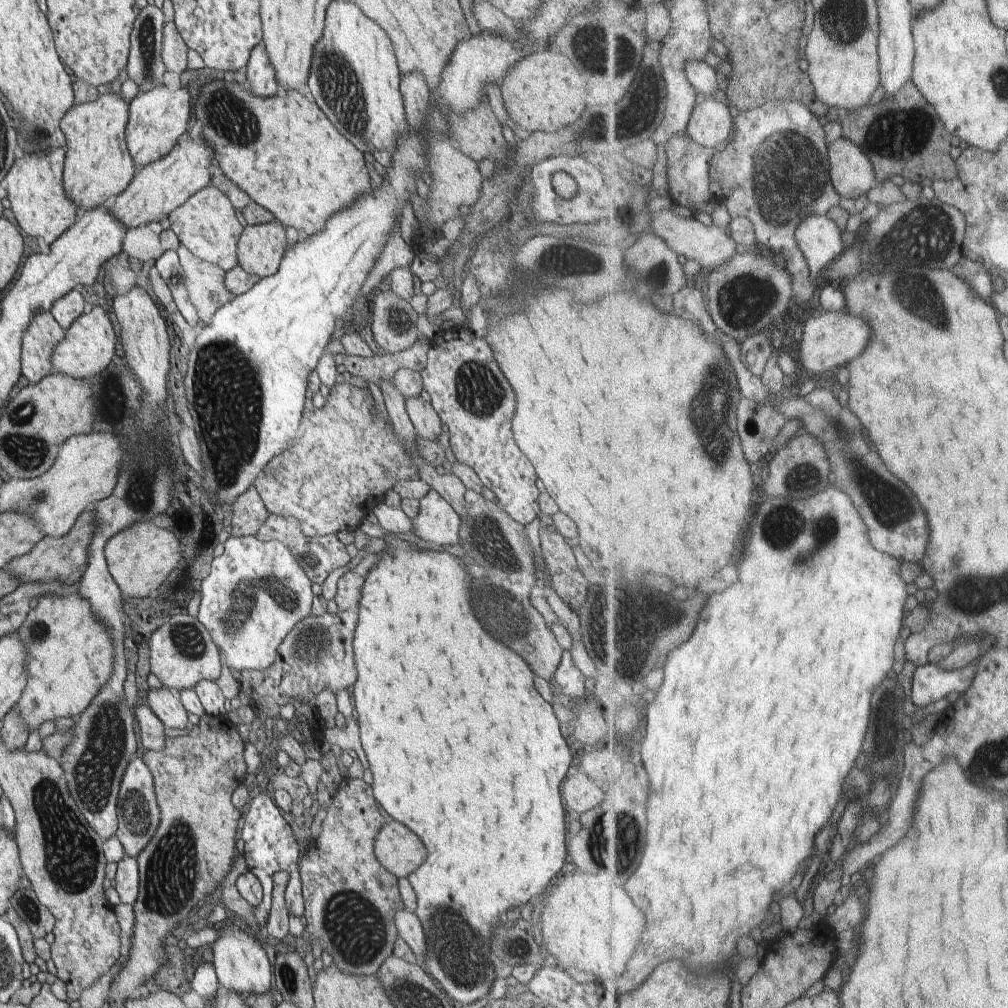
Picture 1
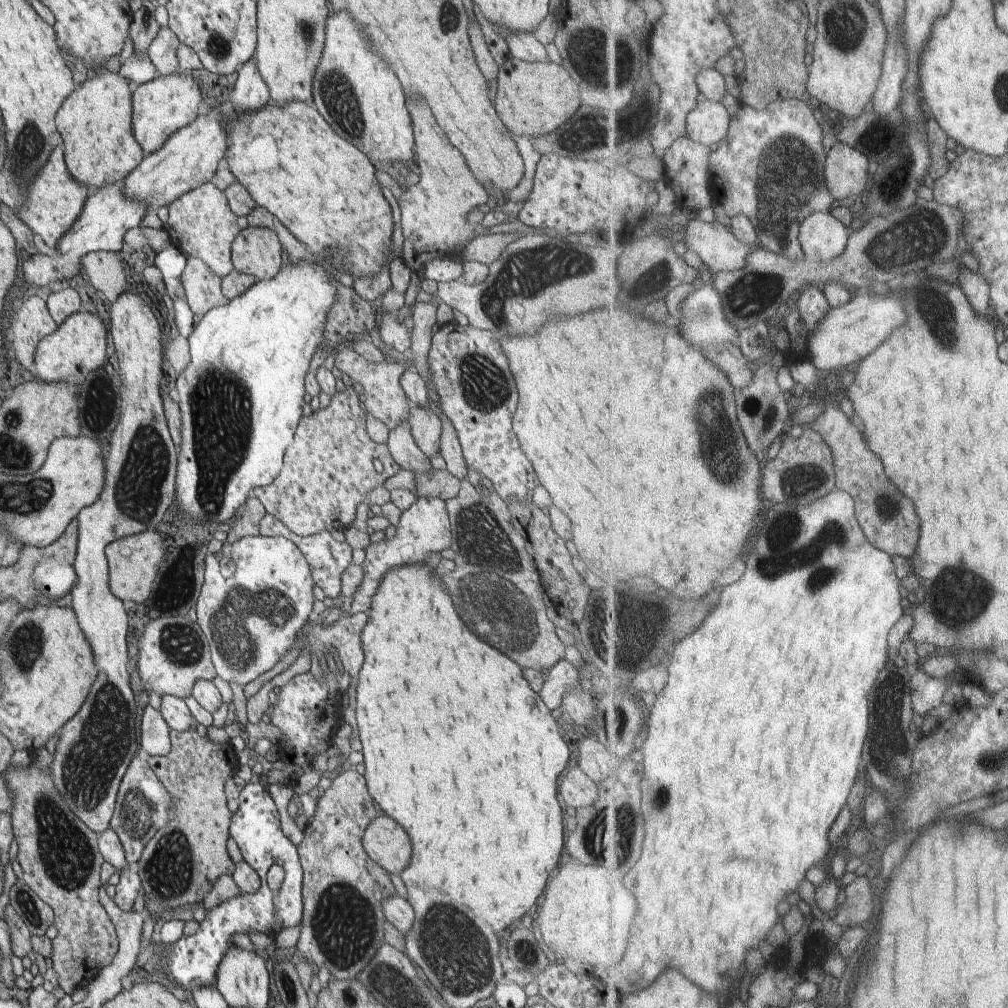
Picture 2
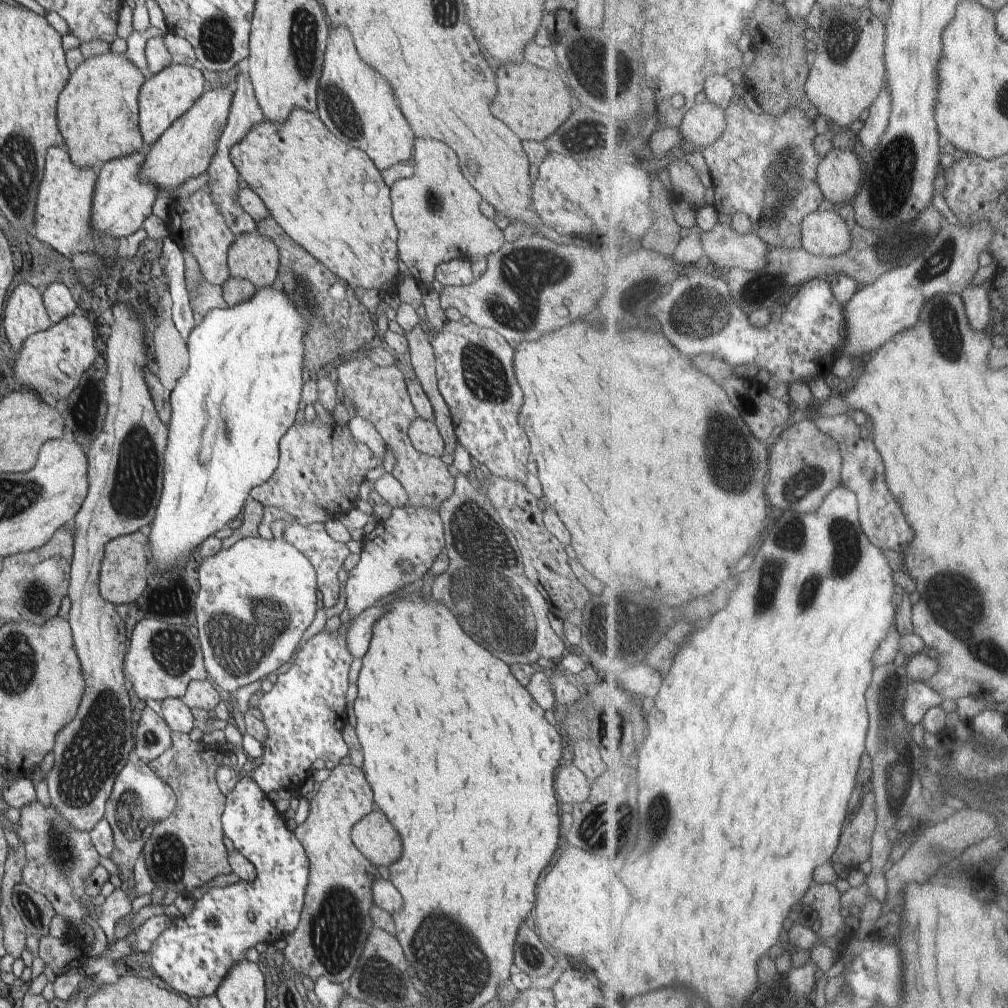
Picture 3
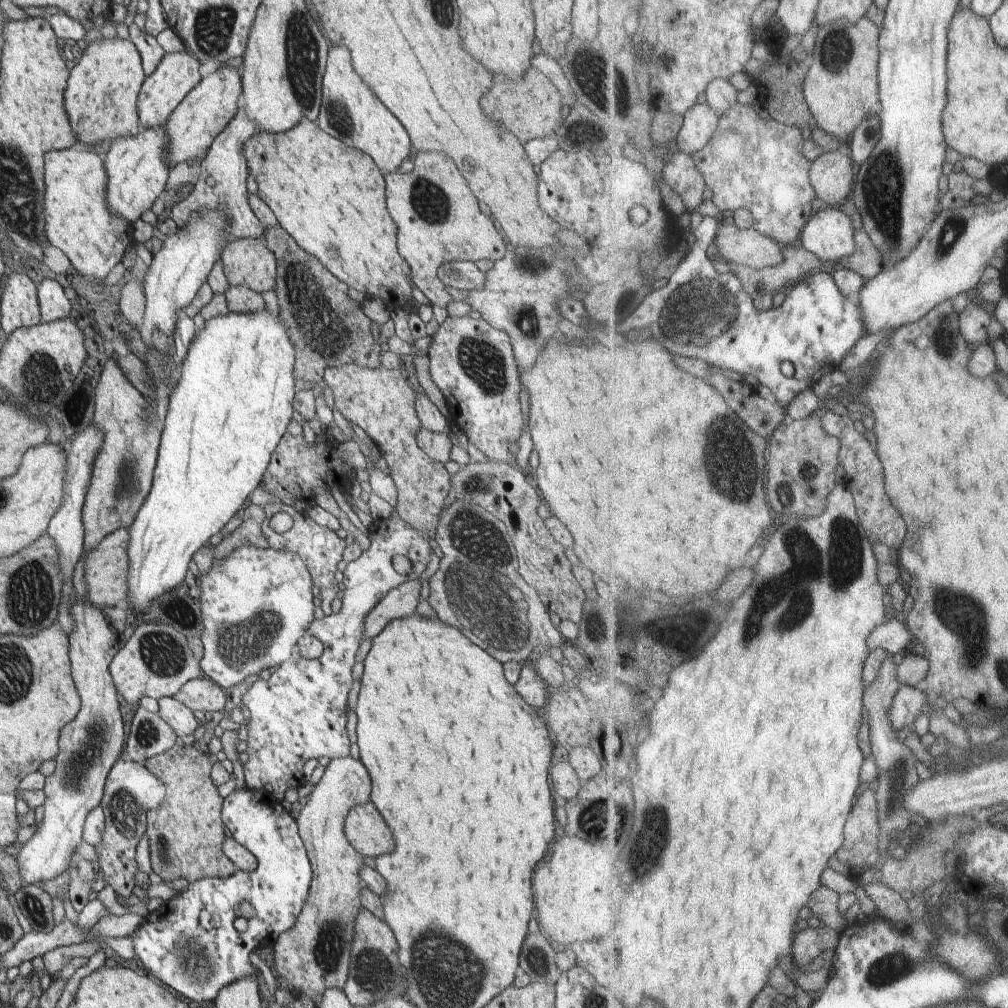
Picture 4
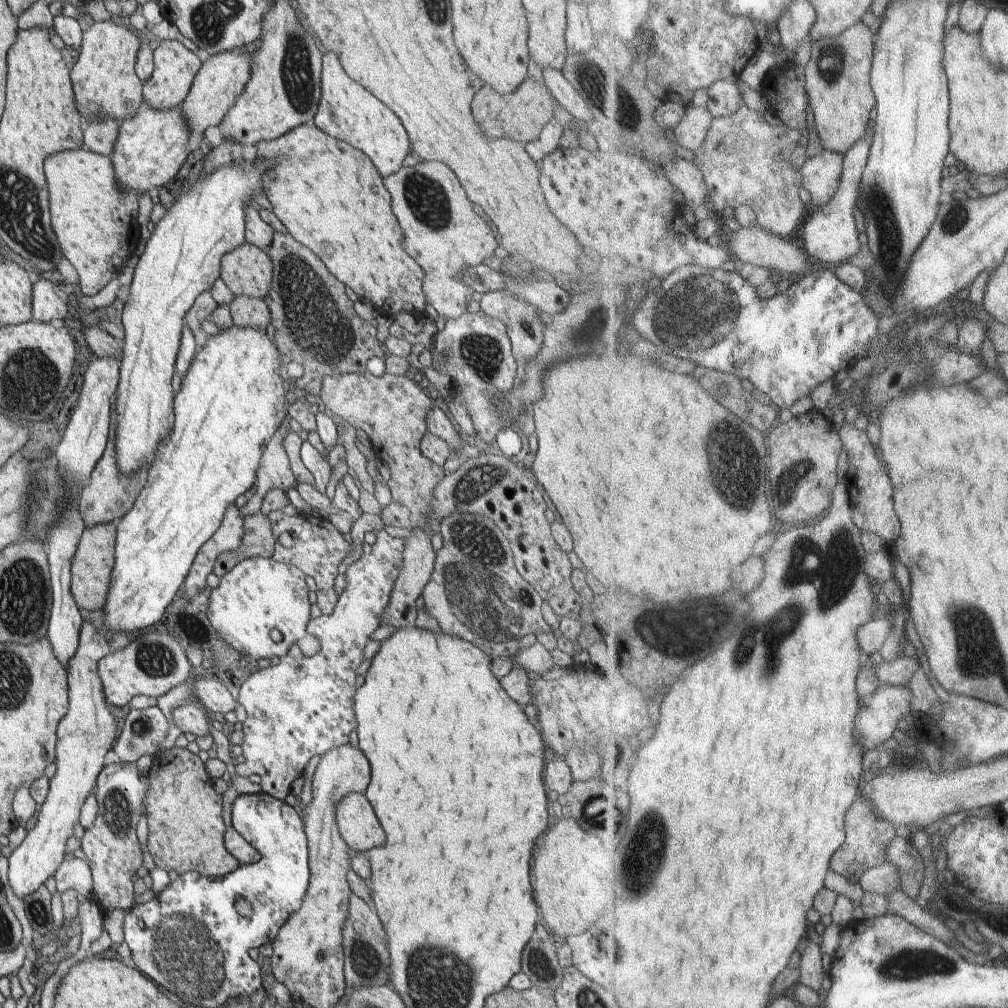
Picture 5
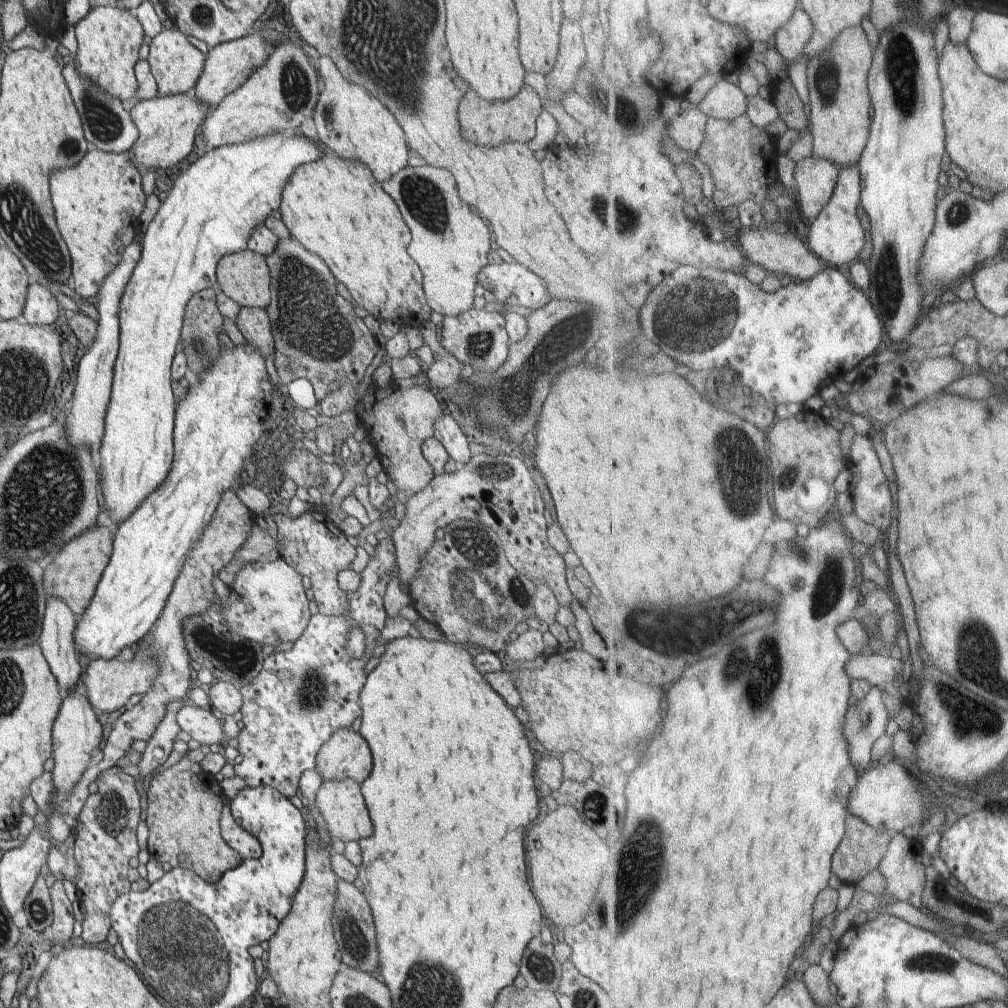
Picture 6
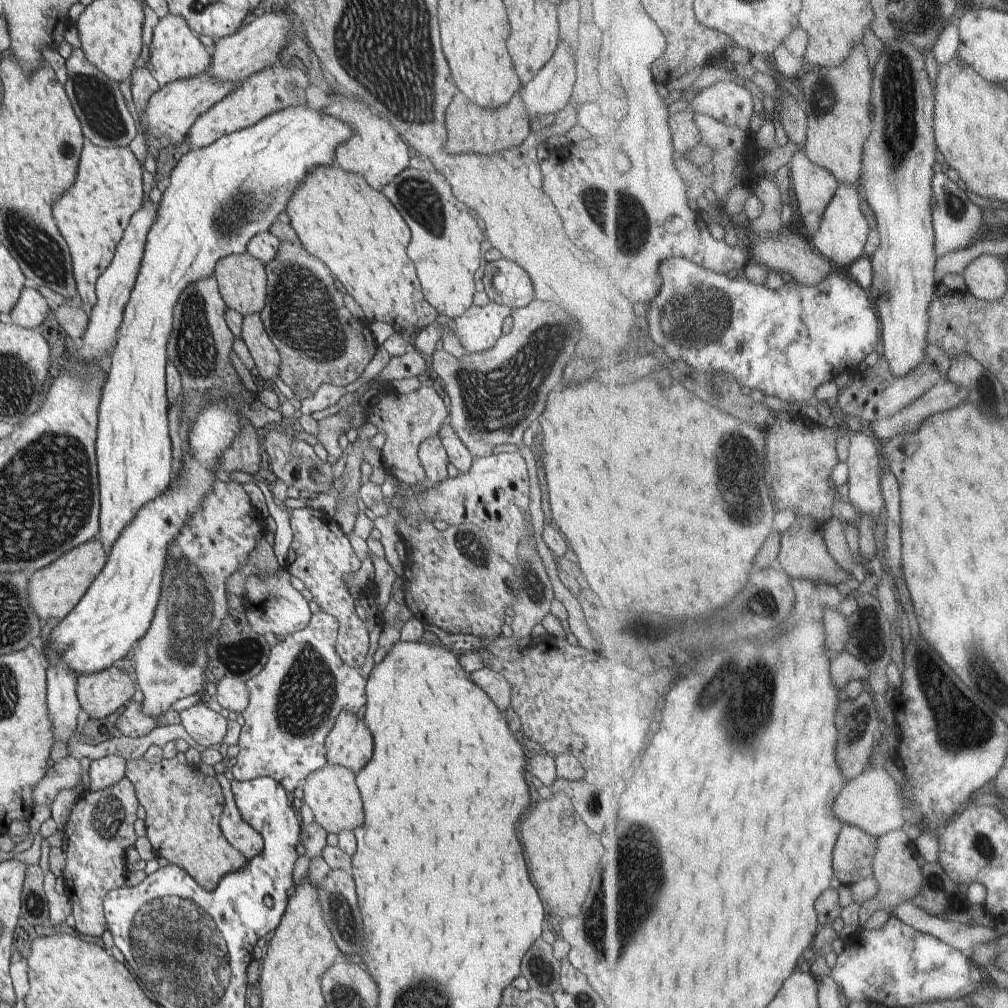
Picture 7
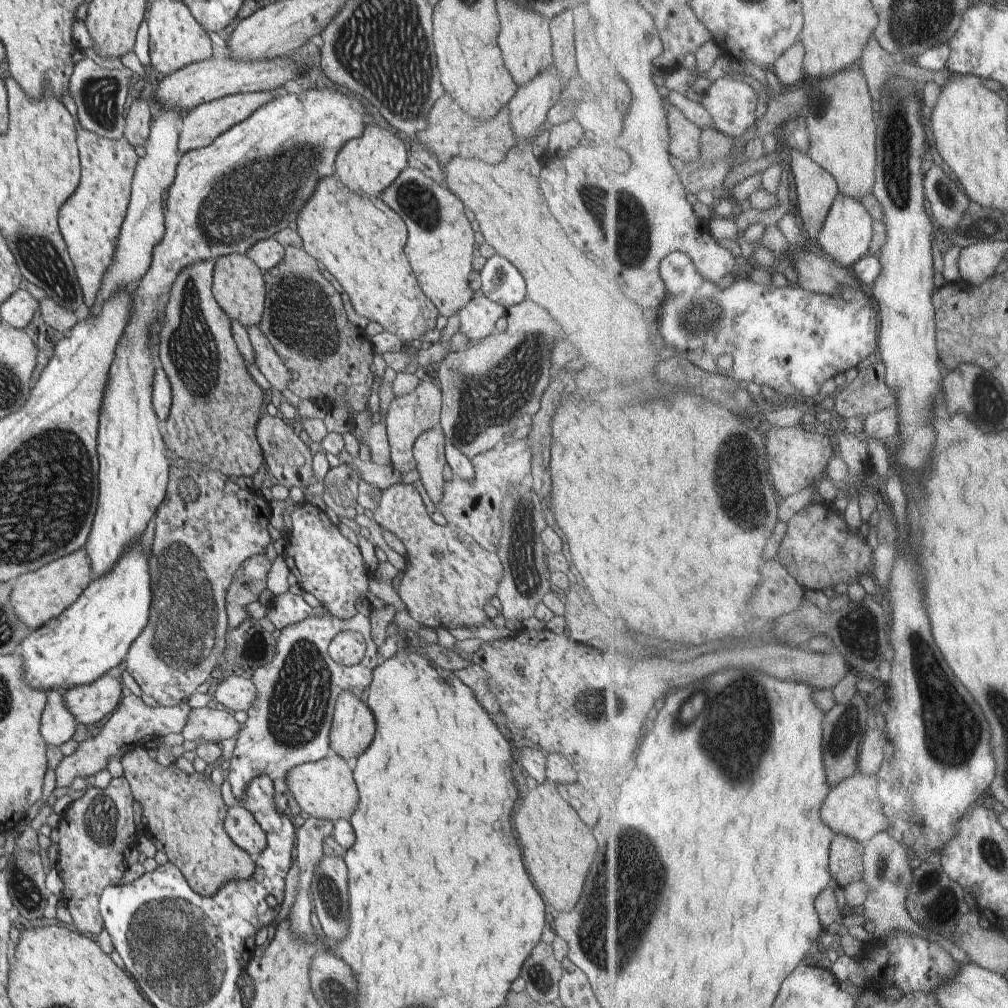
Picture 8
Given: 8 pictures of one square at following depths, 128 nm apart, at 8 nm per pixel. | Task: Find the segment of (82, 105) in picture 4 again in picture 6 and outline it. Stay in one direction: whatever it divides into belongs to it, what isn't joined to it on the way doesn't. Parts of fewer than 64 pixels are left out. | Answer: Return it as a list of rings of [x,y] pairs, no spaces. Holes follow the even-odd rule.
[[[114,3],[107,7],[94,7],[75,25],[77,53],[75,69],[85,79],[97,84],[110,96],[121,100],[122,104],[132,108],[136,103],[138,90],[135,77],[135,64],[139,61],[138,52],[144,43],[142,25],[134,11],[117,8]]]

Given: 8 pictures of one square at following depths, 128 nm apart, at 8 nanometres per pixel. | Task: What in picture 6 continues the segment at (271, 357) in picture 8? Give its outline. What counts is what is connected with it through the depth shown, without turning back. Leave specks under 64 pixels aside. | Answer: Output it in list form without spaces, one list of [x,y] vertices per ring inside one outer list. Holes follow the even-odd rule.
[[[239,307],[234,321],[245,340],[259,348],[265,358],[275,350],[266,308]]]

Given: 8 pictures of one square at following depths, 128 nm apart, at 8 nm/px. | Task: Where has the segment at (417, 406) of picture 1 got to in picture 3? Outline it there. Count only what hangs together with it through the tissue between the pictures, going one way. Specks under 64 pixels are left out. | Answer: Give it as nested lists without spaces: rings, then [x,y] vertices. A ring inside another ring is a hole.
[[[417,417],[409,429],[409,438],[418,452],[432,457],[442,457],[446,453],[446,444],[436,428],[434,418],[424,420]]]

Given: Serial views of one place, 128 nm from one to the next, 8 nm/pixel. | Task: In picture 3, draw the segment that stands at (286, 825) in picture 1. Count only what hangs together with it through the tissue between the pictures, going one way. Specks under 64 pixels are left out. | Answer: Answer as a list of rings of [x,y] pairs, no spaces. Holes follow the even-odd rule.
[[[247,775],[244,776],[244,778],[240,779],[238,784],[236,784],[234,790],[225,797],[225,808],[221,819],[223,832],[234,843],[236,850],[238,850],[244,858],[247,858],[254,865],[255,870],[257,871],[256,880],[252,880],[252,882],[239,880],[237,884],[230,884],[230,886],[224,886],[224,888],[210,888],[206,894],[202,894],[202,898],[200,898],[200,900],[194,899],[193,909],[188,916],[182,915],[176,918],[170,917],[170,927],[166,928],[166,930],[158,936],[158,938],[152,943],[148,952],[150,970],[166,982],[170,988],[177,990],[180,994],[186,994],[186,996],[189,996],[190,998],[194,997],[200,999],[205,996],[212,996],[212,994],[216,994],[222,980],[224,980],[224,976],[230,972],[230,968],[232,968],[236,962],[246,959],[246,952],[248,949],[255,947],[258,943],[274,944],[276,941],[284,939],[288,936],[288,934],[291,934],[294,930],[296,930],[296,926],[300,923],[300,916],[303,910],[310,876],[308,856],[304,851],[302,844],[300,844],[300,840],[296,838],[294,832],[287,828],[284,823],[284,818],[280,816],[274,804],[270,801],[270,798],[268,798],[268,796],[264,794],[260,788],[258,788],[256,782],[254,782],[252,778],[249,778]]]

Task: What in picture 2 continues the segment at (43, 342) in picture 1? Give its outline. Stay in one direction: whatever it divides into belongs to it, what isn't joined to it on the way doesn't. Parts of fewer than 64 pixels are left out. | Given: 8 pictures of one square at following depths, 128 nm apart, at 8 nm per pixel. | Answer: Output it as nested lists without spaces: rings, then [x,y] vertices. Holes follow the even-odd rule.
[[[24,297],[16,303],[9,328],[9,339],[18,362],[24,368],[32,371],[38,342],[44,336],[56,332],[56,328],[58,326],[52,320],[46,302],[42,298]]]

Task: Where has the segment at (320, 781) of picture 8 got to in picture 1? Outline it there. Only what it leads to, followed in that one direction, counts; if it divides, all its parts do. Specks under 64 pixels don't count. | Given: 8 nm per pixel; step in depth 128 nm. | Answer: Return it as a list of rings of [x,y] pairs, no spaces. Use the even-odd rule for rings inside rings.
[[[389,819],[376,834],[374,856],[397,879],[407,878],[426,860],[426,848],[412,830]]]

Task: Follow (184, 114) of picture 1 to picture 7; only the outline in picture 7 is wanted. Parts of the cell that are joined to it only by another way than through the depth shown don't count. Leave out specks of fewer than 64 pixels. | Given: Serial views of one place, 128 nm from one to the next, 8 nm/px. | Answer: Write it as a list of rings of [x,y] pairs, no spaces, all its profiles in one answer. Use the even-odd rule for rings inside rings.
[[[172,13],[160,18],[158,24],[154,27],[149,51],[149,62],[146,67],[161,87],[172,81],[201,75],[206,72],[211,63],[211,55],[208,54],[206,47],[188,26],[188,23],[183,17]]]

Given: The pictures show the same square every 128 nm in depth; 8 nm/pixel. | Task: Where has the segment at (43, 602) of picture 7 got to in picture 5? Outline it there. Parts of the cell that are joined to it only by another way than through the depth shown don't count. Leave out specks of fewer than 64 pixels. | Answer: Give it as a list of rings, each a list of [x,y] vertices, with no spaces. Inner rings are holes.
[[[100,523],[86,526],[71,564],[71,591],[79,608],[102,609],[111,587],[111,576],[115,565],[117,524]]]

